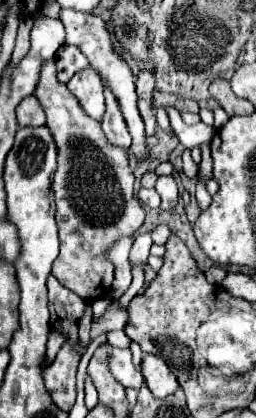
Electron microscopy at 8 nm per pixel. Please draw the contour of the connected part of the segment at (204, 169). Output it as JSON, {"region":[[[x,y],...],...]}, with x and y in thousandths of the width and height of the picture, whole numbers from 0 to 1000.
{"region":[[[785,344],[777,354],[785,354],[793,383],[785,383],[785,392],[777,392],[770,421],[793,431],[793,440],[809,440],[816,431],[832,431],[832,378],[824,378],[824,368],[816,368],[816,344]]]}

